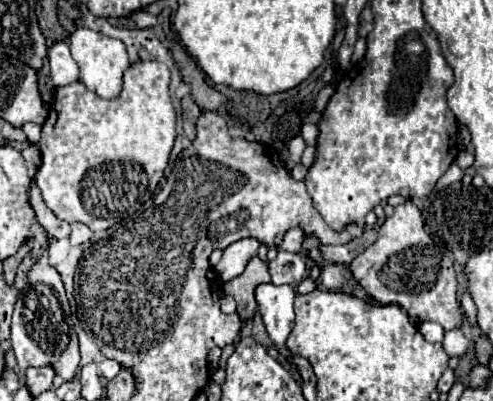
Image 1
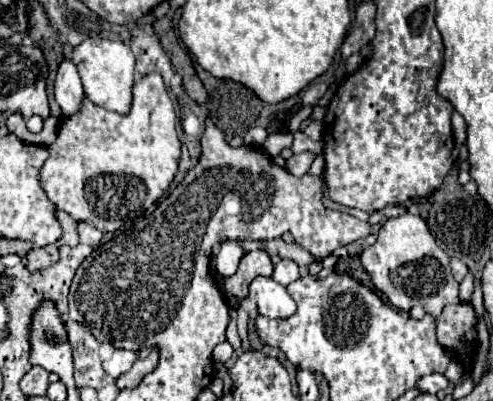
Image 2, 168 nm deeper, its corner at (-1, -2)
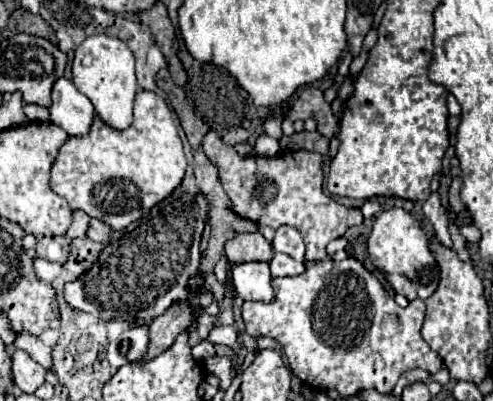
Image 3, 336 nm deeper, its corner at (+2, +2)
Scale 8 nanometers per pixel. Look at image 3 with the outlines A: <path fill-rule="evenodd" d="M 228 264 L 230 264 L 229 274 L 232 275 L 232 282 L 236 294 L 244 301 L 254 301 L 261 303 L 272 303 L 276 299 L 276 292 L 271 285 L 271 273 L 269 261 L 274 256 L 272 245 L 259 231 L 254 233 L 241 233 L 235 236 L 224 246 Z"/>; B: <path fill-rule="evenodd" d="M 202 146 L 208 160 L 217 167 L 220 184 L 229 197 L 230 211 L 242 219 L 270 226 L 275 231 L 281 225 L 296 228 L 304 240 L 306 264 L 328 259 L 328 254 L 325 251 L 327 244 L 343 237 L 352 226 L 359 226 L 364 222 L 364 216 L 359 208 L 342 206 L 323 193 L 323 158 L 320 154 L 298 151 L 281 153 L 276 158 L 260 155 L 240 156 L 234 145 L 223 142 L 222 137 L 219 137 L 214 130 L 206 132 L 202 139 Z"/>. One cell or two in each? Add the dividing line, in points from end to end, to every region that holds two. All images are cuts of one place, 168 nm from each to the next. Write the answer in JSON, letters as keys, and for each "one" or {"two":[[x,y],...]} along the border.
{"A":{"two":[[268,263],[264,261],[248,261],[235,263],[230,266]]},"B":"one"}

